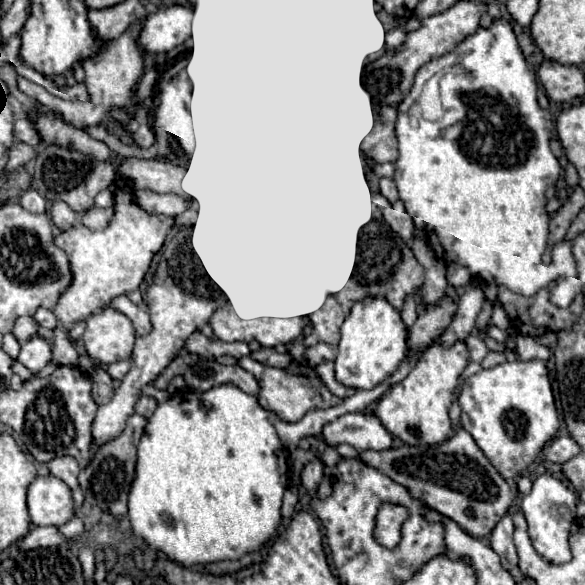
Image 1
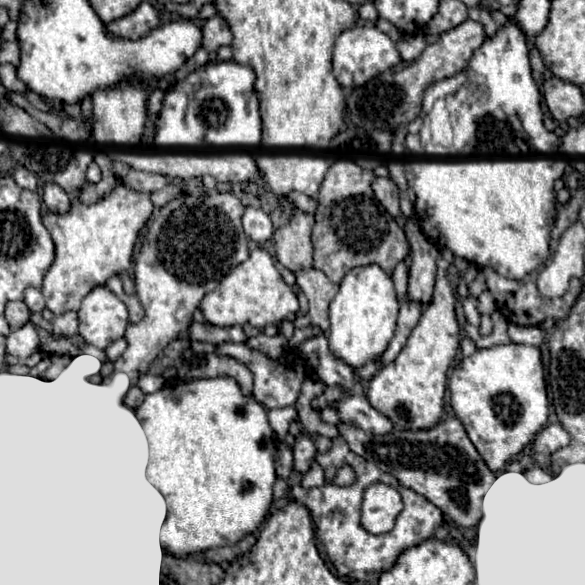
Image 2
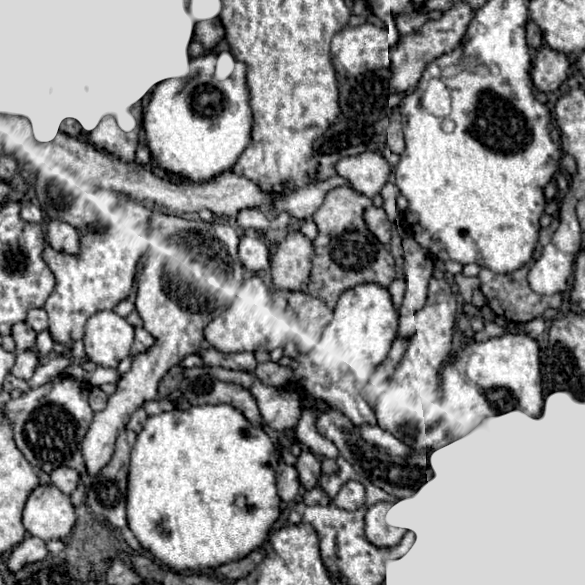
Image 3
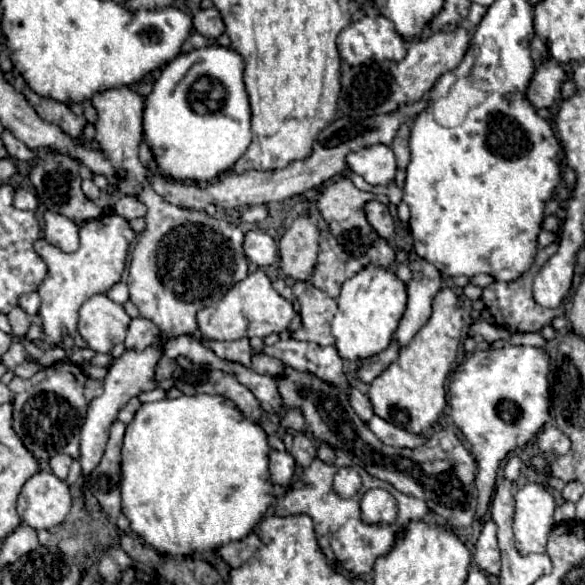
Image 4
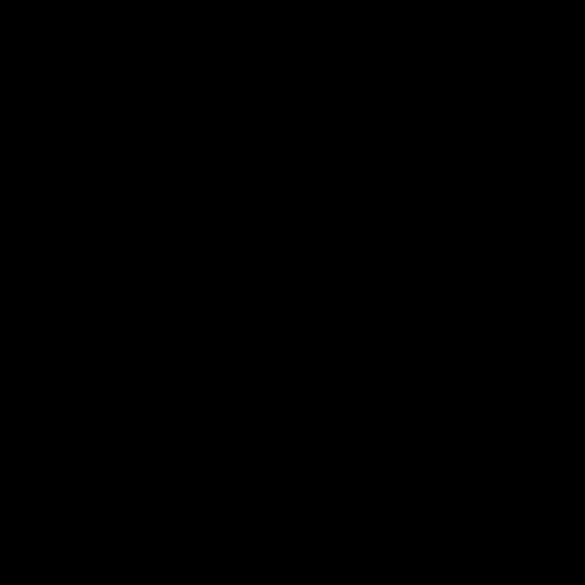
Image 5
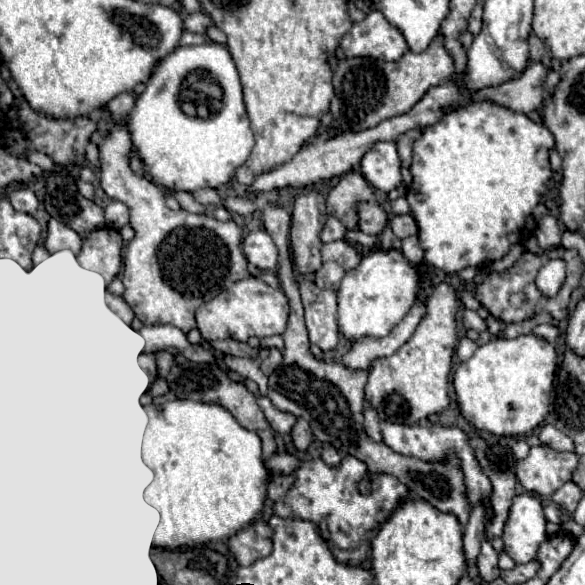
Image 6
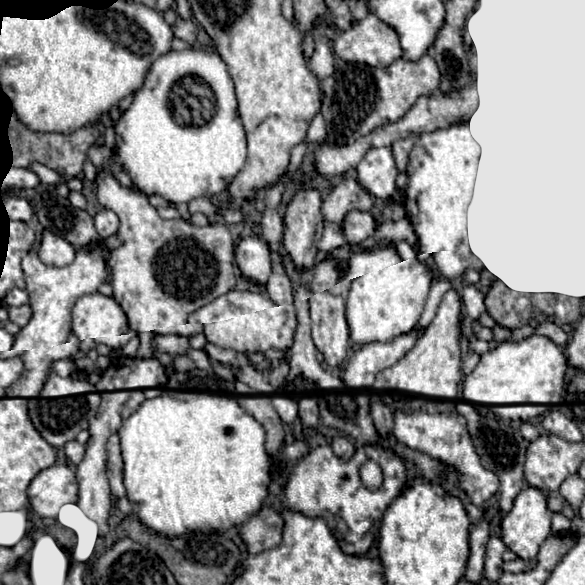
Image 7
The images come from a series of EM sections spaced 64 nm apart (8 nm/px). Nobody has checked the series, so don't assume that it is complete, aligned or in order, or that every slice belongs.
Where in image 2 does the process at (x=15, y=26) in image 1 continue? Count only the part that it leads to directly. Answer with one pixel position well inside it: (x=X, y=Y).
(x=9, y=52)

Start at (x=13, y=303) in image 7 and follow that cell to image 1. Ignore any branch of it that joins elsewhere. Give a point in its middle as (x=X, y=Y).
(x=45, y=317)

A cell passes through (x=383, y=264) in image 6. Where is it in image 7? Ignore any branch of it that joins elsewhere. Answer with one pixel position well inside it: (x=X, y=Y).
(x=387, y=298)

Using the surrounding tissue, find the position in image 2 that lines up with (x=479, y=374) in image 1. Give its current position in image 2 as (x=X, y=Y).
(x=470, y=361)

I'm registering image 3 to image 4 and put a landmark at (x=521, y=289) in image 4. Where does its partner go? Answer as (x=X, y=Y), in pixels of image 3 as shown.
(x=515, y=276)

